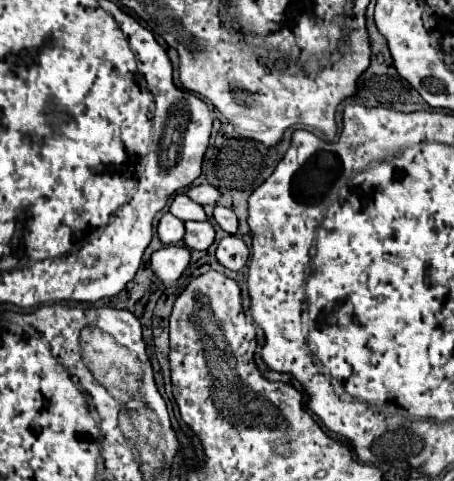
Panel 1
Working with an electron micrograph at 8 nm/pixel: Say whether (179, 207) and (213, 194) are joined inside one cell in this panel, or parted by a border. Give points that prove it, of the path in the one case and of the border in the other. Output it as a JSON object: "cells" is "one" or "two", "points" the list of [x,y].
{"cells":"two","points":[[187,193],[187,195],[194,202],[197,202],[198,204],[201,204],[203,206]]}

